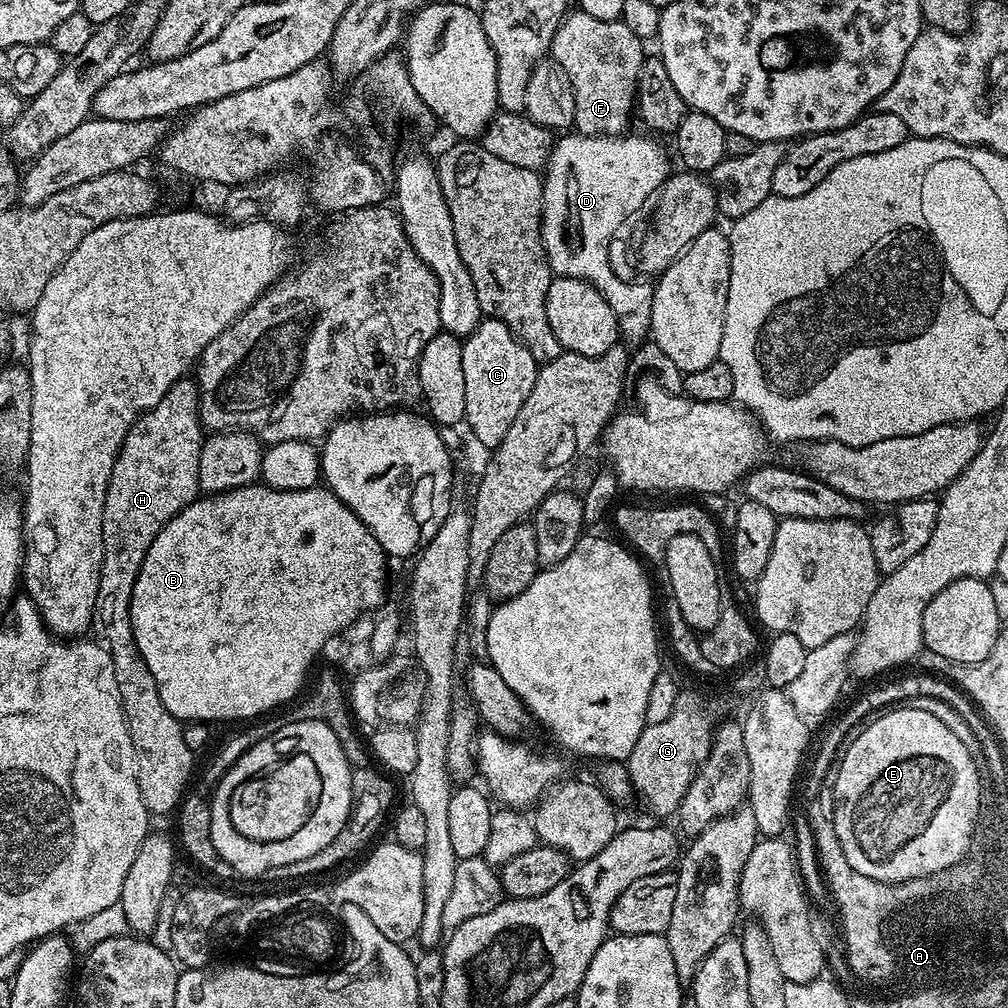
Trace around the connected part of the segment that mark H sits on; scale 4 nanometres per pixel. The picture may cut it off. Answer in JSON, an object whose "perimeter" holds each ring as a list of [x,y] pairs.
{"perimeter":[[[185,378],[176,381],[174,386],[170,386],[162,402],[158,402],[158,406],[154,406],[149,412],[143,412],[132,423],[132,429],[128,431],[118,450],[114,470],[110,474],[106,506],[102,510],[102,578],[98,578],[98,602],[94,606],[91,631],[104,635],[102,640],[108,652],[112,658],[118,658],[122,666],[136,664],[140,656],[138,646],[134,642],[130,602],[134,594],[134,582],[146,558],[146,550],[150,550],[154,538],[158,538],[162,526],[166,526],[170,518],[174,518],[187,504],[193,504],[201,495],[198,482],[198,462],[202,443],[199,411],[200,392],[196,389],[195,379]]]}

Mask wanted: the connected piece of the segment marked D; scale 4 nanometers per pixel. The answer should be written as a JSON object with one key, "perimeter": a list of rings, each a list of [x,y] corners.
{"perimeter":[[[564,134],[564,136],[555,141],[552,145],[552,153],[548,159],[546,167],[542,172],[544,182],[544,193],[542,194],[542,214],[540,215],[540,240],[544,244],[544,253],[548,259],[548,265],[552,267],[556,276],[565,276],[566,278],[574,278],[575,280],[585,280],[590,286],[594,286],[594,290],[598,290],[602,294],[602,298],[606,298],[606,302],[610,306],[610,310],[614,310],[616,321],[620,327],[620,335],[629,345],[639,346],[649,339],[652,331],[652,289],[651,283],[633,282],[632,284],[620,284],[620,280],[616,280],[616,270],[614,267],[614,258],[610,254],[610,238],[614,238],[612,228],[620,226],[620,220],[624,220],[633,208],[641,204],[645,198],[657,195],[663,189],[665,180],[669,179],[668,172],[668,152],[659,144],[651,135],[648,136],[632,136],[633,134],[621,134],[619,136],[581,136],[579,134]]]}

